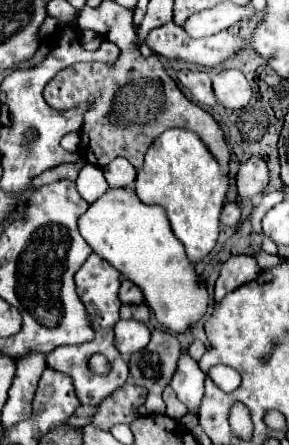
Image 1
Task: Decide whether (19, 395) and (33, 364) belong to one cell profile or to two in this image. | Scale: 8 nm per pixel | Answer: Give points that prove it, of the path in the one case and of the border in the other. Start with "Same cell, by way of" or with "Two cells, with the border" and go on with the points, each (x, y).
Same cell, by way of (18, 394)

